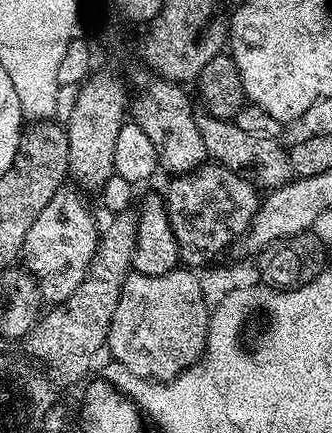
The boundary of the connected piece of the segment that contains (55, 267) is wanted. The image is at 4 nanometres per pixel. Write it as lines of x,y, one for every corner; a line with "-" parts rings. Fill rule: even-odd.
63,185
55,197
43,205
43,213
35,217
31,229
27,229
27,237
23,237
20,258
23,263
25,259
26,269
35,278
41,279
40,294
43,299
45,294
46,304
56,305
67,301
67,297
79,289
97,252
99,222
84,197
76,186

